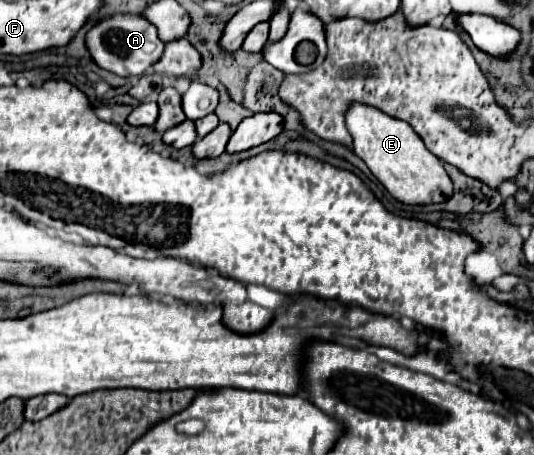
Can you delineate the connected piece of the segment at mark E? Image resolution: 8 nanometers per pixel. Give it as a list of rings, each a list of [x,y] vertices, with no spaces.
[[[354,104],[346,112],[346,126],[354,138],[354,154],[366,162],[370,172],[398,202],[428,206],[446,202],[454,194],[454,186],[442,162],[424,146],[410,124],[394,120],[378,108]]]

